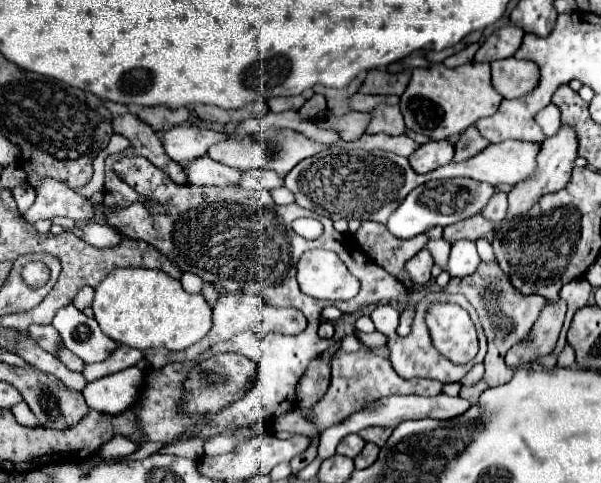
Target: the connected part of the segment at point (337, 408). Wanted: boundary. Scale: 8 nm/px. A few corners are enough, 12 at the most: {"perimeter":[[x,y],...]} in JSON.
{"perimeter":[[337,350],[327,394],[311,408],[321,432],[391,394],[437,396],[437,380],[401,378],[367,350]]}

